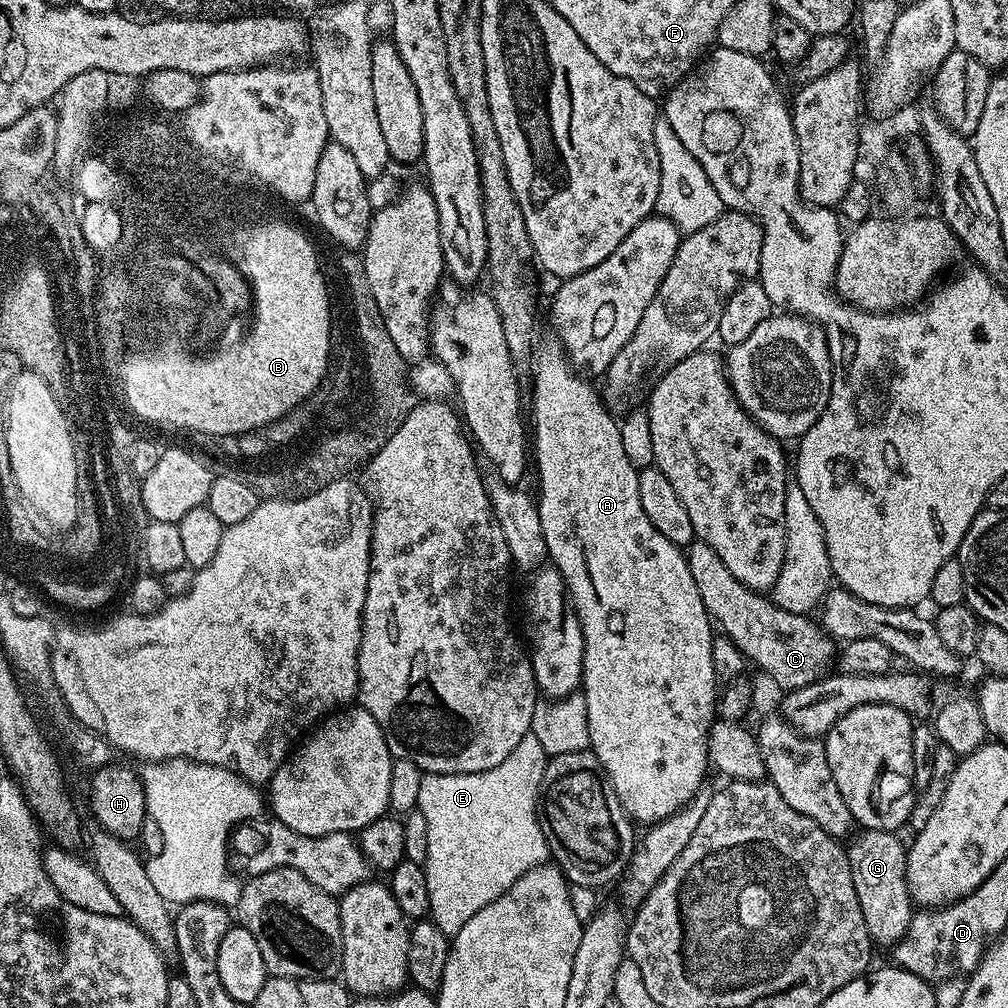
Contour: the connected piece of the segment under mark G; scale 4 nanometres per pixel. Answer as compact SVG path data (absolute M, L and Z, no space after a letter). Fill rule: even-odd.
M864 830L861 836L851 837L852 845L847 845L848 861L852 867L854 890L858 894L858 906L862 906L862 918L866 918L866 930L873 945L895 946L906 934L912 921L914 905L908 893L906 874L905 841L899 840L896 832L873 832Z

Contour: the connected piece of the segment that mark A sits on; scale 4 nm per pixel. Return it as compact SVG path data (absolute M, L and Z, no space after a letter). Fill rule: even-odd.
M541 339L535 345L530 365L532 376L532 416L530 412L530 436L534 441L534 472L540 479L540 496L535 497L536 509L542 522L542 534L546 538L546 550L551 567L562 574L564 584L568 588L568 598L582 630L584 653L582 654L582 695L586 702L586 718L588 719L588 742L590 750L598 758L604 768L618 802L624 807L629 820L637 825L651 826L660 820L670 818L684 805L705 783L704 771L709 771L708 732L718 716L718 679L715 676L714 663L711 658L711 644L714 637L714 624L710 619L706 606L702 606L702 598L698 594L698 586L694 586L694 578L690 575L687 555L670 538L658 534L646 518L646 510L642 510L642 501L638 499L639 471L626 458L626 450L622 446L624 433L621 432L617 417L608 413L609 405L602 399L601 393L591 388L589 381L573 368L559 340Z

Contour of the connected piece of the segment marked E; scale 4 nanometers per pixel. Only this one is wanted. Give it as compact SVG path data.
M527 732L510 750L506 762L498 762L485 772L433 772L425 775L422 787L418 789L416 808L426 818L426 862L423 864L426 874L426 887L430 890L428 907L432 923L449 938L458 934L462 926L482 906L490 906L494 898L506 894L522 874L534 870L540 864L547 864L550 853L546 838L542 838L540 822L536 819L536 799L540 797L542 774L549 761L548 755L534 734Z

